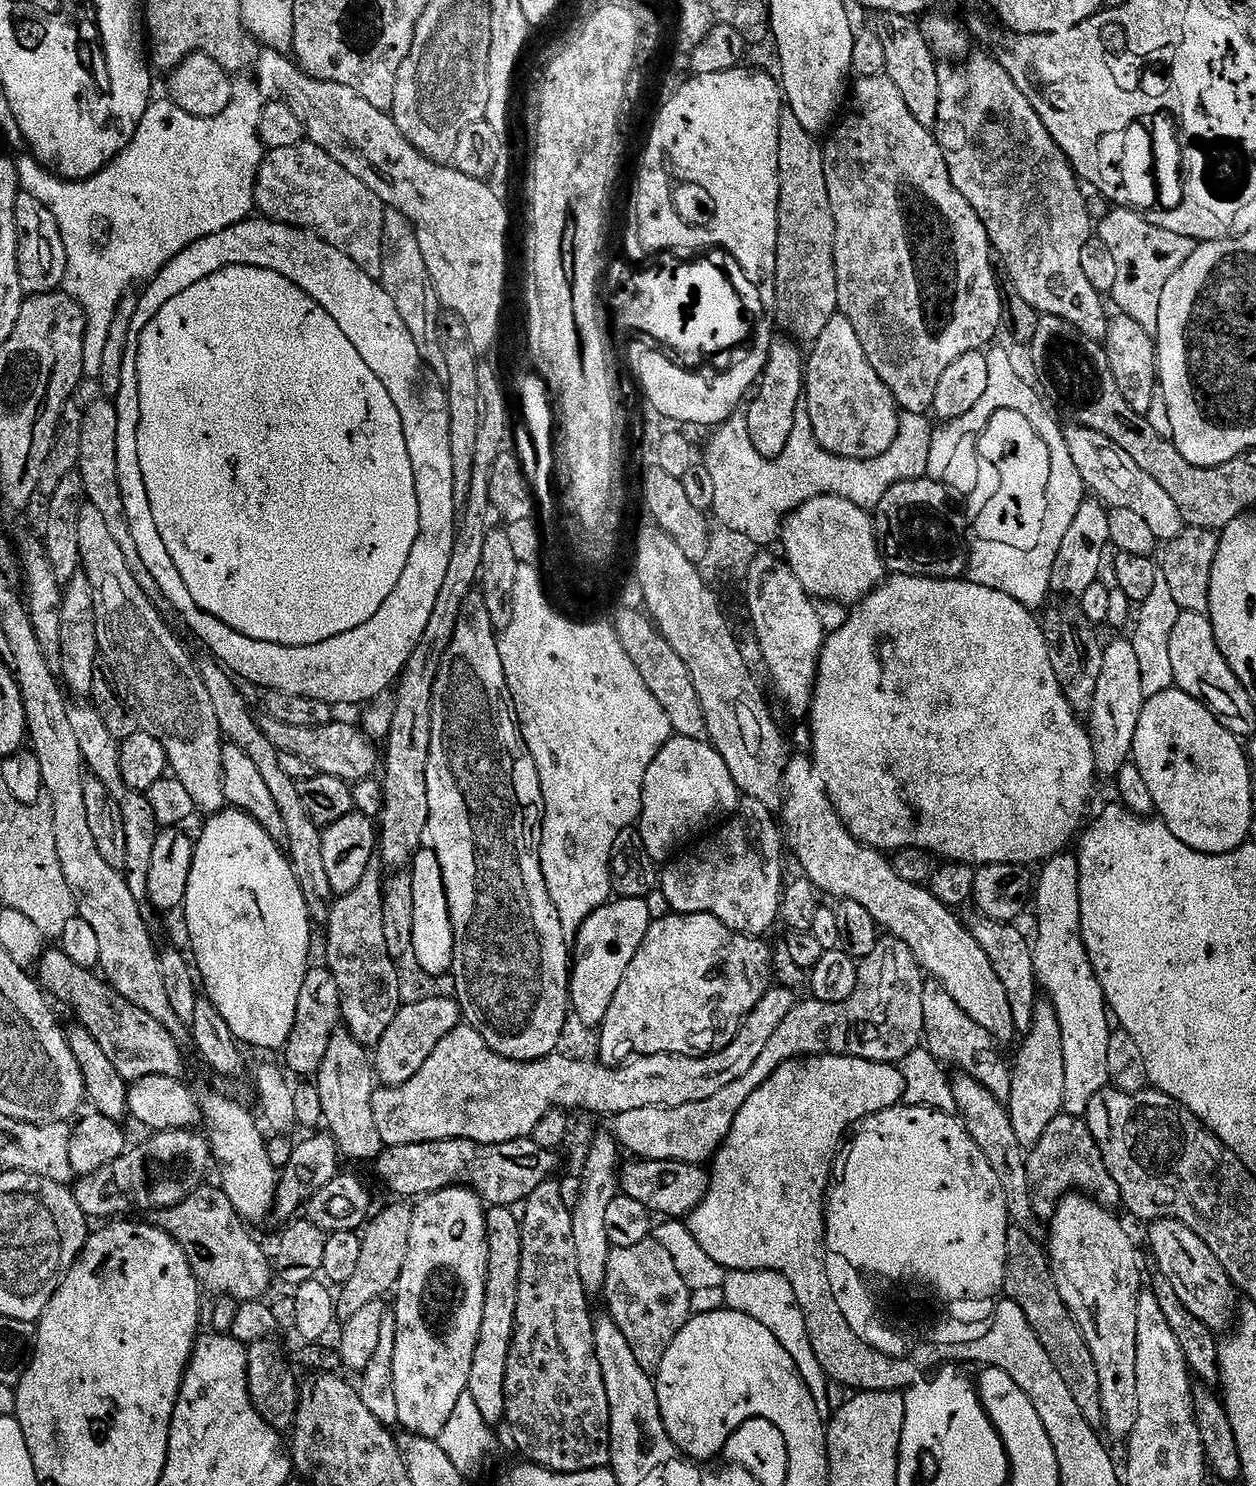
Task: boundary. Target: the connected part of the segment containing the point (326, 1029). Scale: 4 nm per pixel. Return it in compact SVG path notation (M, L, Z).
M321 966L321 968L311 967L302 993L299 994L295 1025L282 1050L282 1054L288 1057L286 1068L289 1073L294 1072L310 1078L319 1072L321 1062L325 1060L329 1049L332 1047L332 1035L337 1031L342 1017L340 987L336 976L326 966Z

